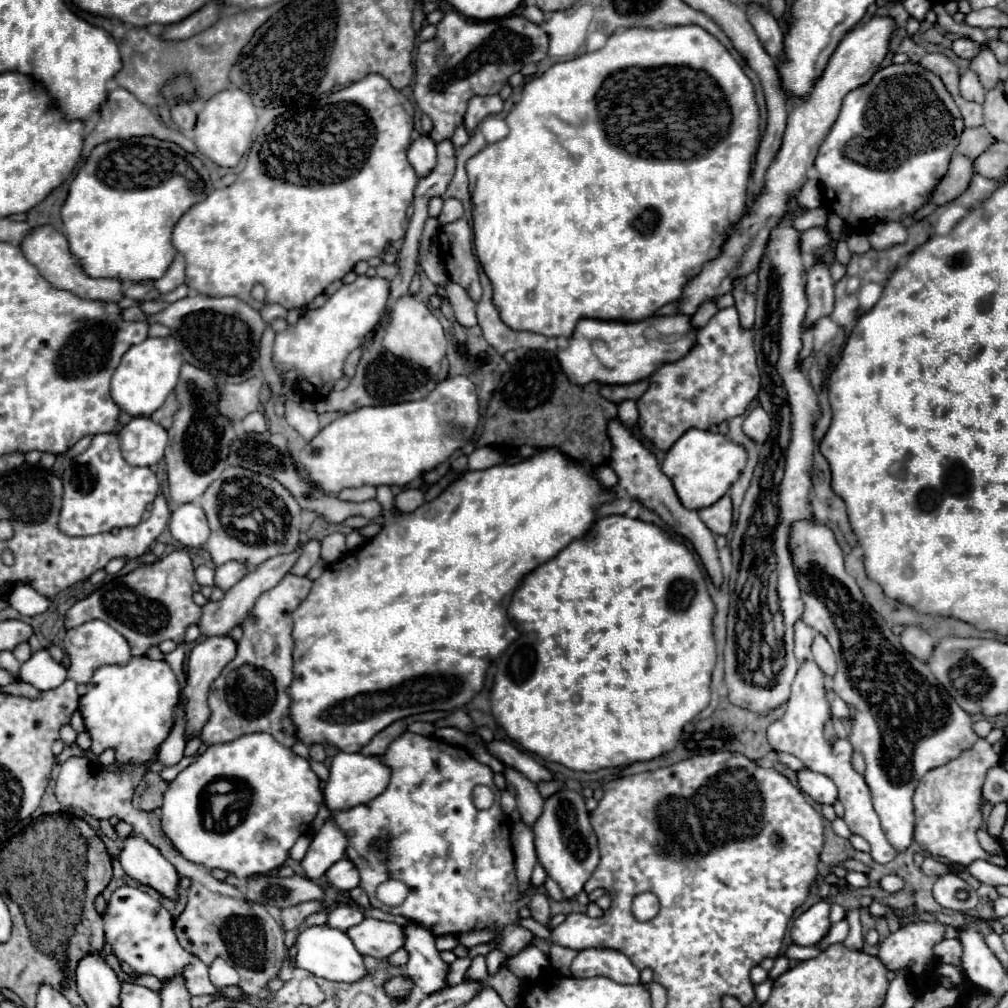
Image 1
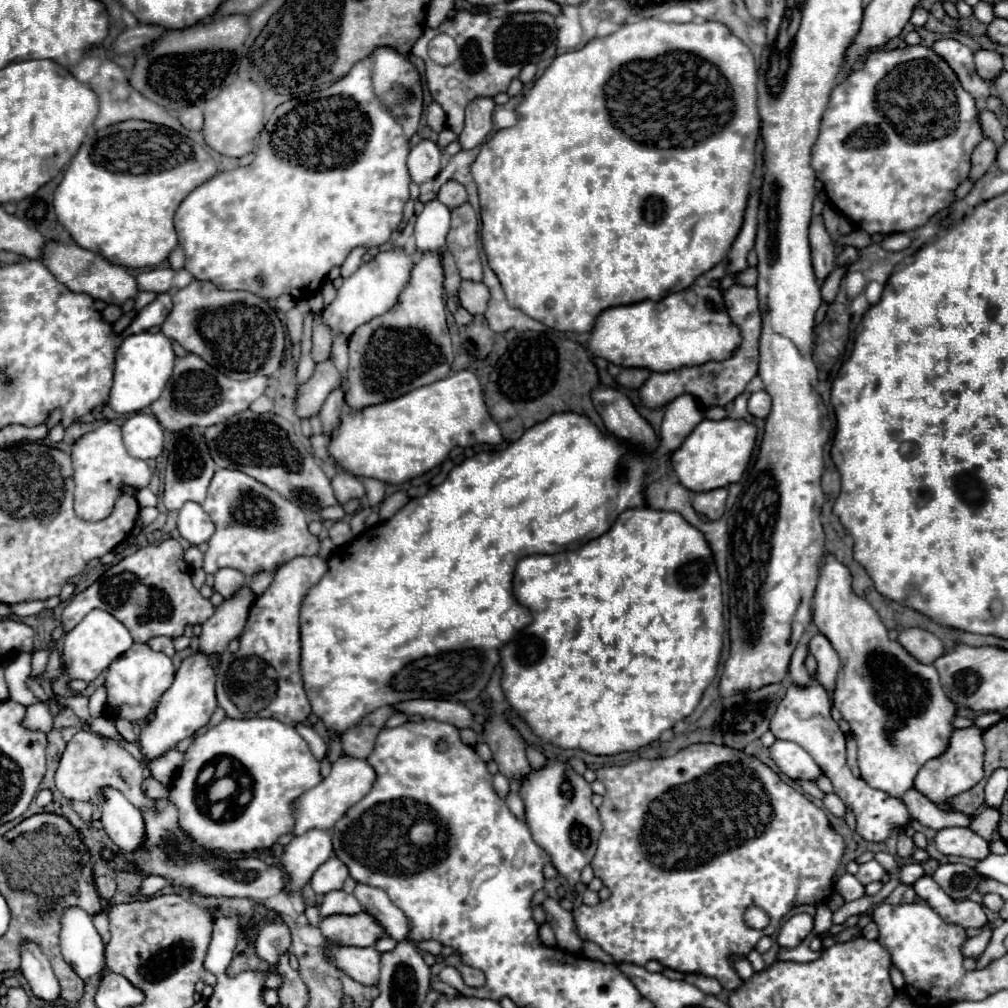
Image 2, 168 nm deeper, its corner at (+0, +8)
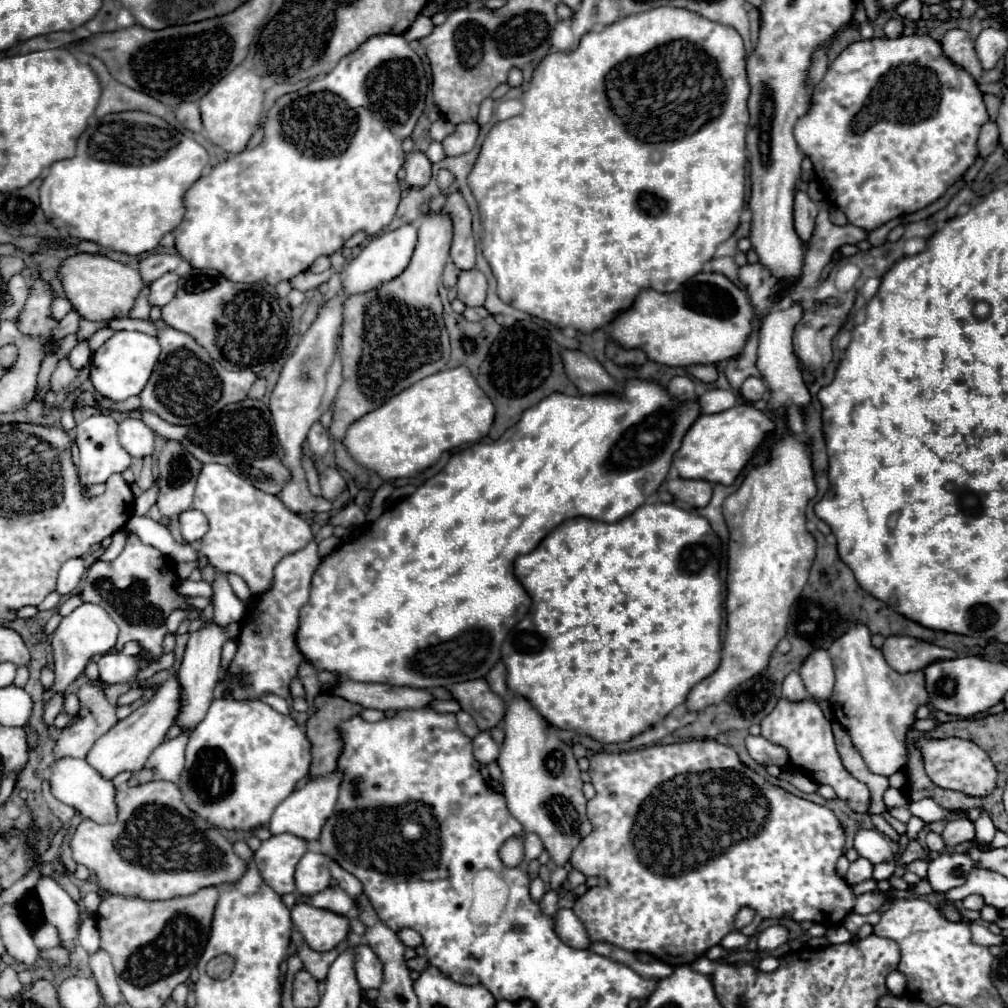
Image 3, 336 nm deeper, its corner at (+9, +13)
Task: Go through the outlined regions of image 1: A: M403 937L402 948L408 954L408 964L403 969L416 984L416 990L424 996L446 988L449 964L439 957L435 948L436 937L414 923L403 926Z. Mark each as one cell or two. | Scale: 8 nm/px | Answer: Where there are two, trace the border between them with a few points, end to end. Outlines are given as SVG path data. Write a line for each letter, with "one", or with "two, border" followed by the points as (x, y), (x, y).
A: one

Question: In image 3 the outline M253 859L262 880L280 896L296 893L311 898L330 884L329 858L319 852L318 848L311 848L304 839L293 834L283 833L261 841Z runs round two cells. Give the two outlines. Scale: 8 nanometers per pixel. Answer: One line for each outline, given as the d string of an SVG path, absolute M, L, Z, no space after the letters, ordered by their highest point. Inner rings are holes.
M283 833L261 841L259 847L254 852L253 859L255 859L255 865L265 884L274 889L274 892L278 893L278 895L284 896L288 893L296 893L294 883L296 864L298 861L301 861L304 853L310 849L311 845L304 841L304 839L293 834Z
M311 848L304 853L301 861L296 864L294 883L296 894L311 898L329 886L331 880L329 858Z

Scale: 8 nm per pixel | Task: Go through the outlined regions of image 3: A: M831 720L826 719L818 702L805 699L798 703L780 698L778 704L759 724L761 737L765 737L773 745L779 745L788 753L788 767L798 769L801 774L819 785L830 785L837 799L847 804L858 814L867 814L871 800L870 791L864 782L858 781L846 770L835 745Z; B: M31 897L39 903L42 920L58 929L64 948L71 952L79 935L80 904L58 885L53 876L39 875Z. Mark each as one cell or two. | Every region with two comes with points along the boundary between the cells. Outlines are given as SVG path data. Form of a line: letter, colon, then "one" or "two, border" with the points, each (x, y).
A: one
B: one

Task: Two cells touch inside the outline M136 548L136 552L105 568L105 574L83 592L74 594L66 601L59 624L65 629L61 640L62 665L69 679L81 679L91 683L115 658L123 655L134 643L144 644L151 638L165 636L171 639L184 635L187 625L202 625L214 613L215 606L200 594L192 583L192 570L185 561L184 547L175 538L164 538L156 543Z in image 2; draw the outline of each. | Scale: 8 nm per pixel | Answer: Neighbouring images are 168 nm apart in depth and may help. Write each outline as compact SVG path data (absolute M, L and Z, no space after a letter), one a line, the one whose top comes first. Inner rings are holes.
M164 538L156 543L145 544L147 548L136 548L136 552L105 568L105 574L97 580L91 580L93 584L83 592L74 594L66 601L65 608L59 619L59 624L65 631L75 628L81 619L91 610L105 610L123 623L127 628L133 643L144 644L151 638L165 636L171 639L184 635L187 625L202 625L214 613L215 606L208 598L200 594L200 589L195 588L192 583L192 570L185 561L184 547L175 538Z
M95 609L87 613L75 628L65 631L60 644L66 676L69 676L69 679L81 679L91 683L99 675L105 674L111 662L127 652L134 643L122 622L105 610Z

